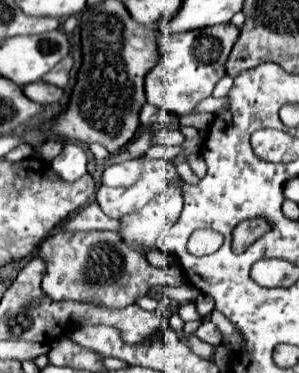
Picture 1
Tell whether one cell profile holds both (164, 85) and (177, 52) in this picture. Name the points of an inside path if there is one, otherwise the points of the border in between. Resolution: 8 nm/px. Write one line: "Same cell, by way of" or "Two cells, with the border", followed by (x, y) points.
Same cell, by way of (167, 86), (188, 65)

